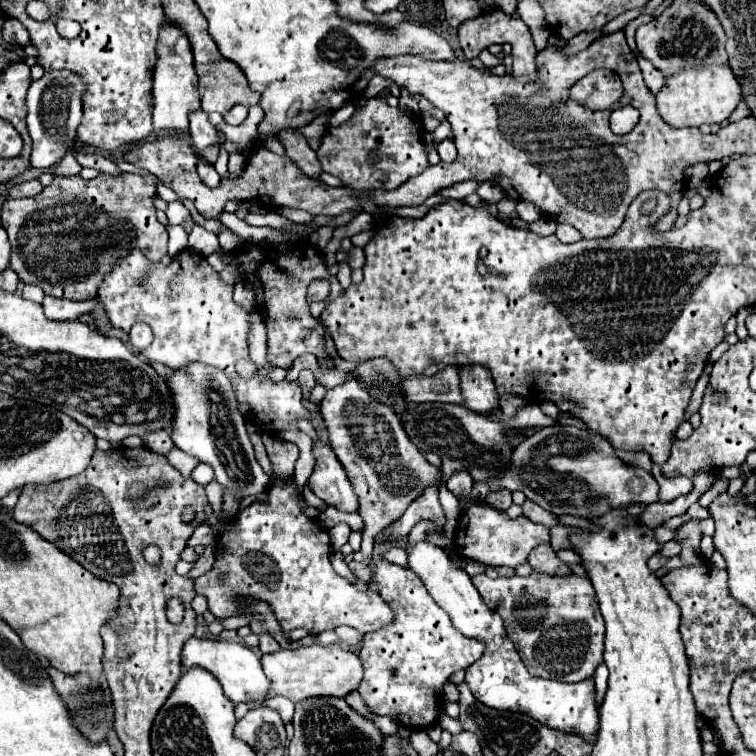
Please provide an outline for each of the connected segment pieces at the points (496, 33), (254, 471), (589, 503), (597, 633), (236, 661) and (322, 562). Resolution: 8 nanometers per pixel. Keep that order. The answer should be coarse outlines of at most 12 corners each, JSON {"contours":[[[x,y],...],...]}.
{"contours":[[[485,8],[459,26],[467,60],[491,44],[511,44],[513,76],[535,76],[527,24]],[[173,370],[175,446],[239,498],[271,478],[255,460],[227,376]],[[555,424],[471,498],[521,490],[555,516],[659,500],[599,434]],[[473,576],[537,678],[575,682],[605,626],[585,576]],[[189,638],[185,670],[211,672],[225,696],[293,718],[289,698],[267,698],[271,682],[241,642]],[[273,482],[195,580],[215,618],[271,606],[285,634],[365,634],[393,610],[329,562],[329,534]]]}

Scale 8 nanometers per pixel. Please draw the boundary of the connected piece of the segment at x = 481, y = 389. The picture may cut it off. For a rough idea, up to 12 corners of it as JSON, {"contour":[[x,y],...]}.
{"contour":[[463,366],[463,406],[479,414],[497,408],[497,390],[485,366]]}

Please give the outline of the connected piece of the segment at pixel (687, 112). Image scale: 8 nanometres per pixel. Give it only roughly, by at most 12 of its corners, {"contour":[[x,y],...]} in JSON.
{"contour":[[729,66],[665,78],[669,126],[721,124],[743,92]]}

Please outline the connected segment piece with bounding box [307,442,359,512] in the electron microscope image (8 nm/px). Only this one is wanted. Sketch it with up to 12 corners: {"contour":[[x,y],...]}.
{"contour":[[315,442],[307,486],[343,512],[359,508],[331,446]]}

